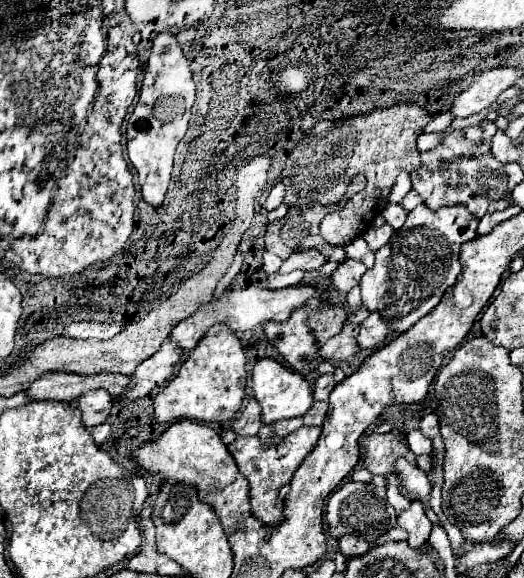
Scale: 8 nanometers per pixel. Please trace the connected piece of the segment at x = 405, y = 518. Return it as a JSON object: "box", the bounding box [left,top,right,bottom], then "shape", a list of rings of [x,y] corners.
{"box":[397,501,431,549],"shape":[[[411,501],[411,507],[397,515],[397,525],[409,533],[407,543],[413,549],[419,549],[431,533],[431,521],[427,519],[425,509],[419,501]]]}

